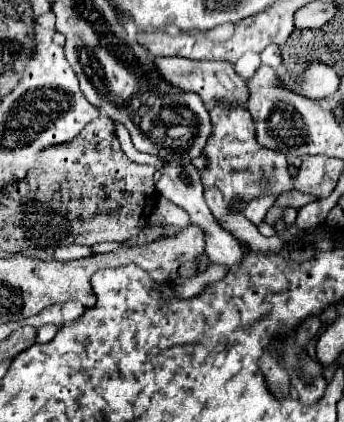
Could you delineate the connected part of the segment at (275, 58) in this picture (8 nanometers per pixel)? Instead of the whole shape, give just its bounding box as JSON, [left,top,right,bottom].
[261,45,281,69]

